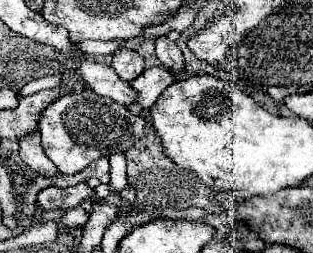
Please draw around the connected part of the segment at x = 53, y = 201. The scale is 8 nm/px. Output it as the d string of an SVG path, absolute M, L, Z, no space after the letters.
M78 183L74 187L48 187L44 191L40 191L38 195L38 205L46 211L50 209L74 209L82 203L82 199L92 197L94 191L86 185L86 183Z

